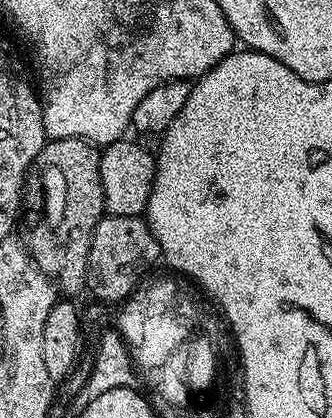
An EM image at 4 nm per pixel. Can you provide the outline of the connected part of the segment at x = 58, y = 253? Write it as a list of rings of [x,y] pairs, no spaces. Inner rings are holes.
[[[48,139],[26,174],[22,197],[24,247],[35,265],[56,282],[57,290],[64,295],[85,288],[90,239],[94,227],[106,213],[100,155],[97,146],[82,139]]]

